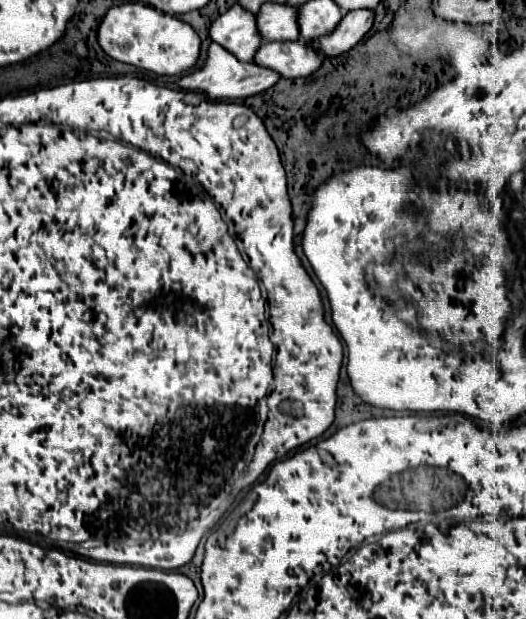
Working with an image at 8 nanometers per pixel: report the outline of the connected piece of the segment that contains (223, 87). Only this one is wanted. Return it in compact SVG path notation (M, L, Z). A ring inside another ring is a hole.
M215 42L207 50L207 58L203 64L203 70L195 70L181 80L177 80L177 86L181 90L191 90L191 92L203 92L207 100L235 100L235 98L247 98L251 94L259 94L267 90L267 86L273 86L279 80L277 74L271 74L271 70L263 70L255 66L253 62L245 64L239 62L237 58L231 58L227 50L221 46L215 46Z

